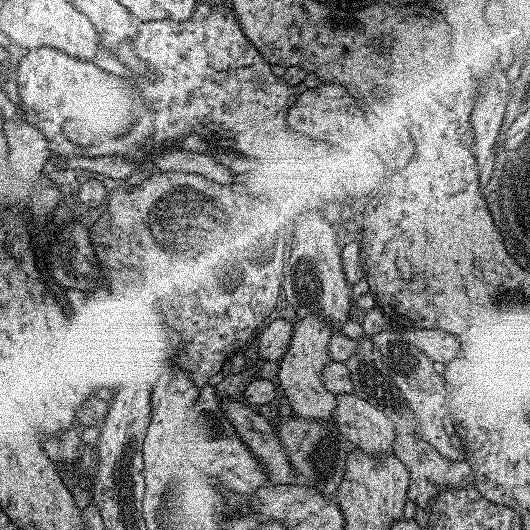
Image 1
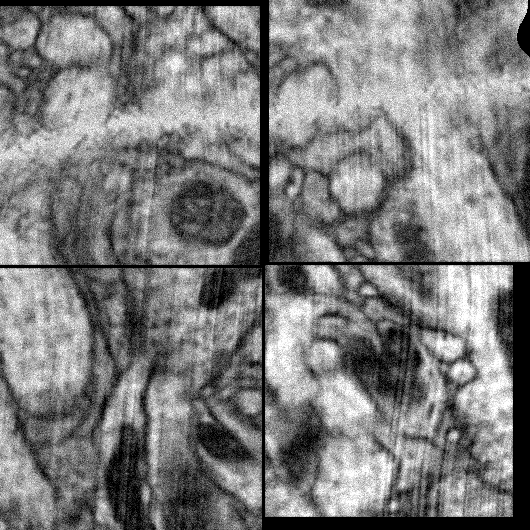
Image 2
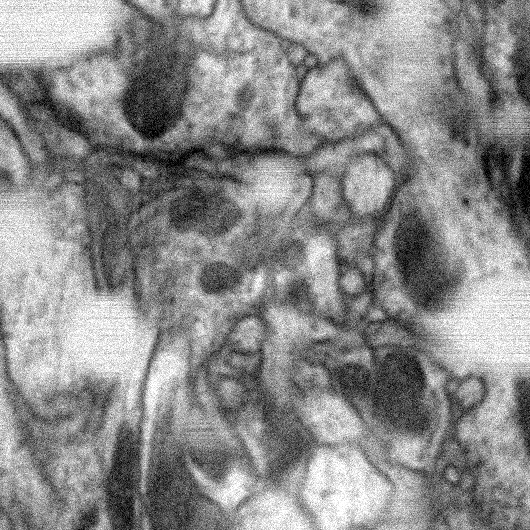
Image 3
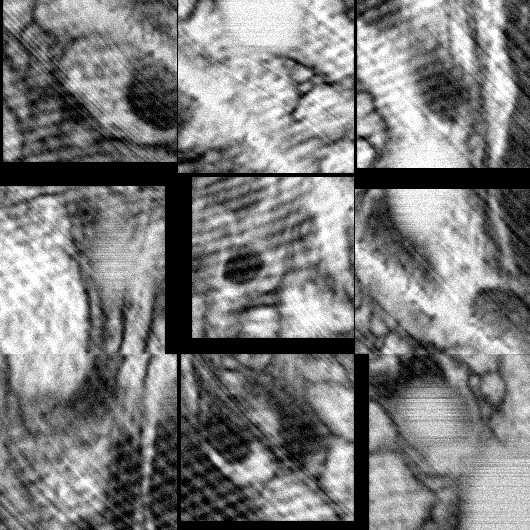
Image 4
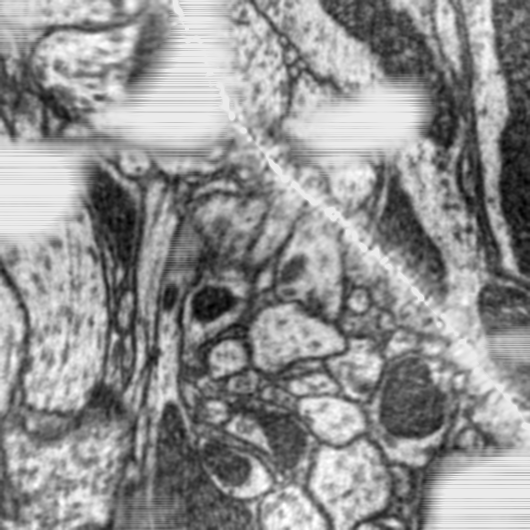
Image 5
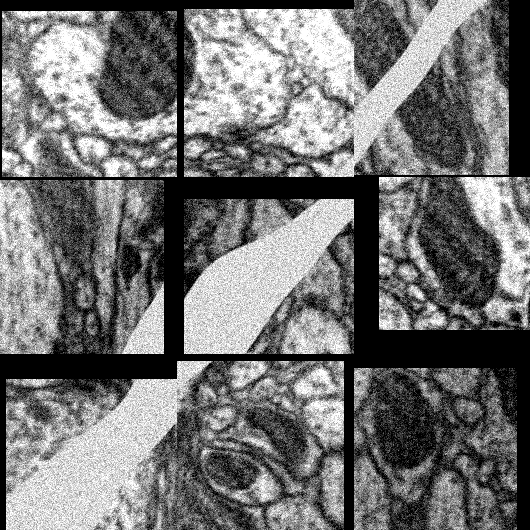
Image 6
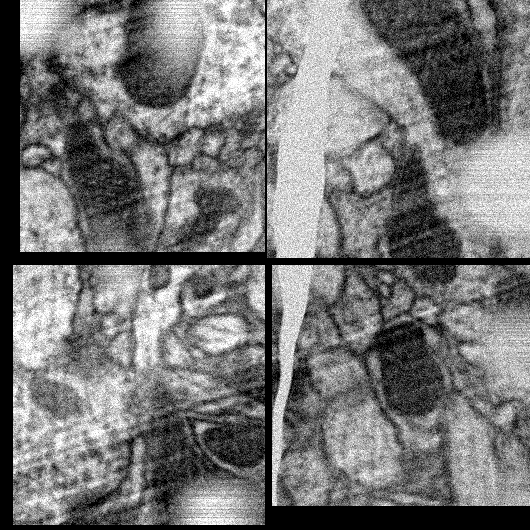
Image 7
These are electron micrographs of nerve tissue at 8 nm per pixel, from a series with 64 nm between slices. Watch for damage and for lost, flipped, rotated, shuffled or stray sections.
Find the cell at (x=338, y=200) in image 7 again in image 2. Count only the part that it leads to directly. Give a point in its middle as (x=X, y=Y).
(x=349, y=231)

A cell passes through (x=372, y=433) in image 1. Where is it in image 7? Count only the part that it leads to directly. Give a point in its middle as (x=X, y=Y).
(x=333, y=371)

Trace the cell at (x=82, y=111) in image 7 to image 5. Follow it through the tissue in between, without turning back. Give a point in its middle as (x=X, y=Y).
(x=78, y=130)

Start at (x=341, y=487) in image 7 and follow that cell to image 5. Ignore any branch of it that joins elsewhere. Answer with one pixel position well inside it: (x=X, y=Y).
(x=290, y=523)

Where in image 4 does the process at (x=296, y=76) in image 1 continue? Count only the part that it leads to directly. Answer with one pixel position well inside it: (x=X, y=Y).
(x=302, y=74)

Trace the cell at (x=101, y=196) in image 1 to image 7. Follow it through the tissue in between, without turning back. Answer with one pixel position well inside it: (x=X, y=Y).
(x=120, y=134)

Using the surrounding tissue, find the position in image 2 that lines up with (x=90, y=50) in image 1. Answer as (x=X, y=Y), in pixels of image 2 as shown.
(x=106, y=66)

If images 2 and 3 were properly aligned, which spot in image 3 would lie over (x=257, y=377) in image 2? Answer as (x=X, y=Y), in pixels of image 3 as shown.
(x=243, y=368)

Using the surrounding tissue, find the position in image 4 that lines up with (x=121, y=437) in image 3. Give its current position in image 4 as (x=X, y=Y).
(x=121, y=444)

